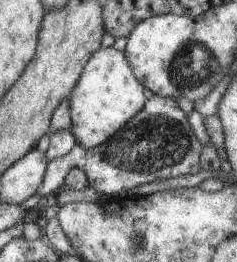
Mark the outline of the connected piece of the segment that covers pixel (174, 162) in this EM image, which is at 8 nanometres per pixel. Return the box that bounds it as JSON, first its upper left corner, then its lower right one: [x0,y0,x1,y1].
[19,96,200,211]

